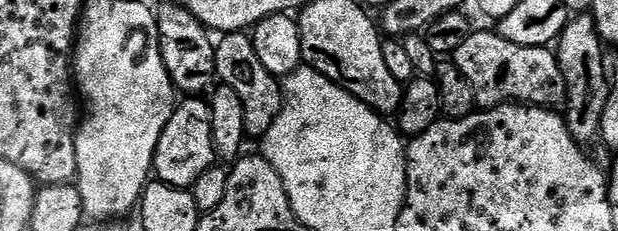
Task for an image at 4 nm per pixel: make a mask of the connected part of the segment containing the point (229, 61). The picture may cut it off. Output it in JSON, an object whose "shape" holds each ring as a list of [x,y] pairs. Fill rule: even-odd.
{"shape":[[[246,31],[228,32],[218,37],[215,44],[216,77],[225,86],[229,86],[241,98],[241,106],[245,106],[245,130],[248,137],[261,138],[273,126],[277,114],[283,105],[283,89],[280,81],[265,66],[261,66],[261,58],[257,58],[255,41]]]}

